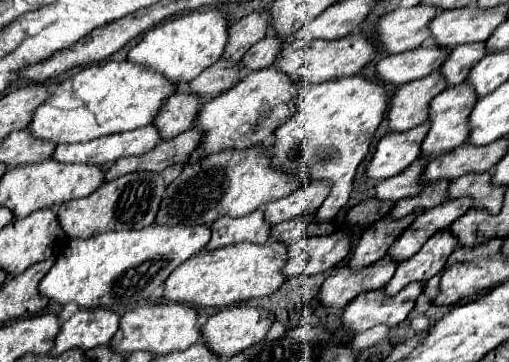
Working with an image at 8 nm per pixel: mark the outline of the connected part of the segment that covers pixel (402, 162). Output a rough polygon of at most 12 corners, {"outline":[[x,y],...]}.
{"outline":[[427,123],[387,133],[367,167],[381,181],[421,155]]}

